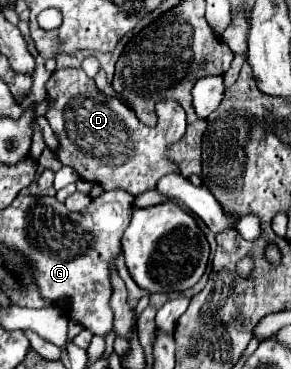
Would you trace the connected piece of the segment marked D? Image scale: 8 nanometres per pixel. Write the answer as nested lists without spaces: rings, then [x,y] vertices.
[[[57,69],[45,83],[49,109],[45,119],[59,139],[55,159],[61,165],[73,167],[79,179],[101,183],[109,189],[123,189],[131,195],[155,189],[157,181],[167,173],[177,173],[175,163],[165,157],[167,147],[181,139],[187,127],[185,109],[177,101],[159,101],[159,123],[145,127],[133,109],[123,105],[119,99],[103,95],[93,79],[81,69]]]

